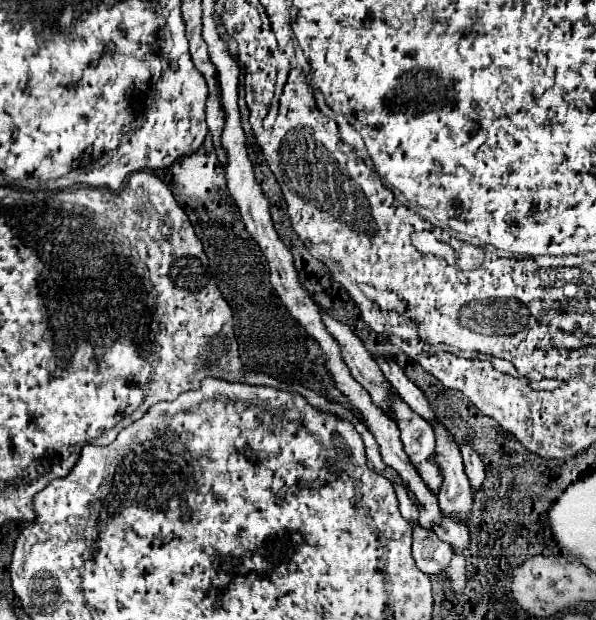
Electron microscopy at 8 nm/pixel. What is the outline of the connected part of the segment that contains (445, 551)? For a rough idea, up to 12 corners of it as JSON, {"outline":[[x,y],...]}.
{"outline":[[420,521],[414,531],[412,557],[426,575],[444,571],[454,549]]}

